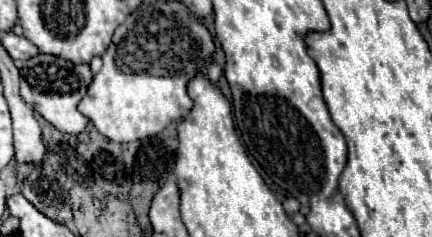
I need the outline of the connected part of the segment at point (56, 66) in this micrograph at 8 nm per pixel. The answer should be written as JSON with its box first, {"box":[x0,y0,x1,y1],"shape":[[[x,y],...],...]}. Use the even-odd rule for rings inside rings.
{"box":[21,54,91,134],"shape":[[[37,54],[27,60],[25,68],[21,70],[21,98],[39,112],[49,124],[53,124],[61,132],[79,134],[87,126],[87,118],[77,110],[79,100],[85,96],[87,86],[91,82],[91,70],[89,64],[71,64],[57,56]]]}

